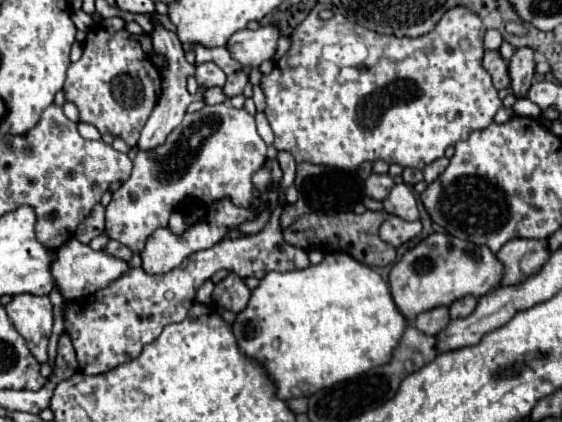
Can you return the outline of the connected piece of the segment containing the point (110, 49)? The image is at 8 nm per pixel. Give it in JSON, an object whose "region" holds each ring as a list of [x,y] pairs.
{"region":[[[89,31],[81,59],[71,63],[67,69],[65,99],[79,107],[81,121],[95,125],[101,135],[111,133],[133,147],[161,97],[161,71],[151,63],[139,41],[131,41],[127,37],[127,31]]]}

